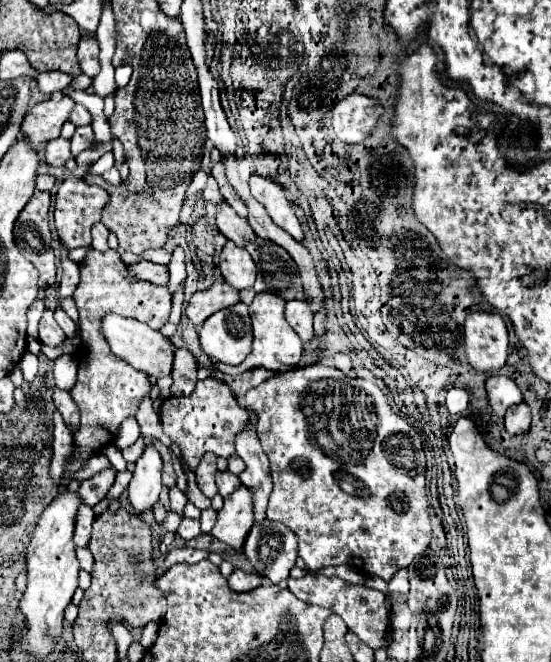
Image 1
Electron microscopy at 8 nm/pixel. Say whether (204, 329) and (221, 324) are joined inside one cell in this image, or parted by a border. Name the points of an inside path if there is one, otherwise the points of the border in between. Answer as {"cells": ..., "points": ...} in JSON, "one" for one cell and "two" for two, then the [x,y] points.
{"cells":"one","points":[[214,332]]}

